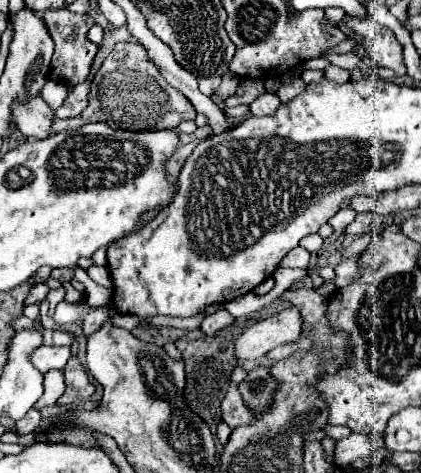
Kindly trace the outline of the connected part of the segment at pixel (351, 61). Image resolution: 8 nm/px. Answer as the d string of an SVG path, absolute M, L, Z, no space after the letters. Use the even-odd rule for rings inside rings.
M350 52L350 54L344 54L344 56L330 54L330 56L326 56L326 58L330 60L330 64L336 64L336 66L346 68L346 70L354 70L354 68L362 62L362 58L360 58L356 52Z

